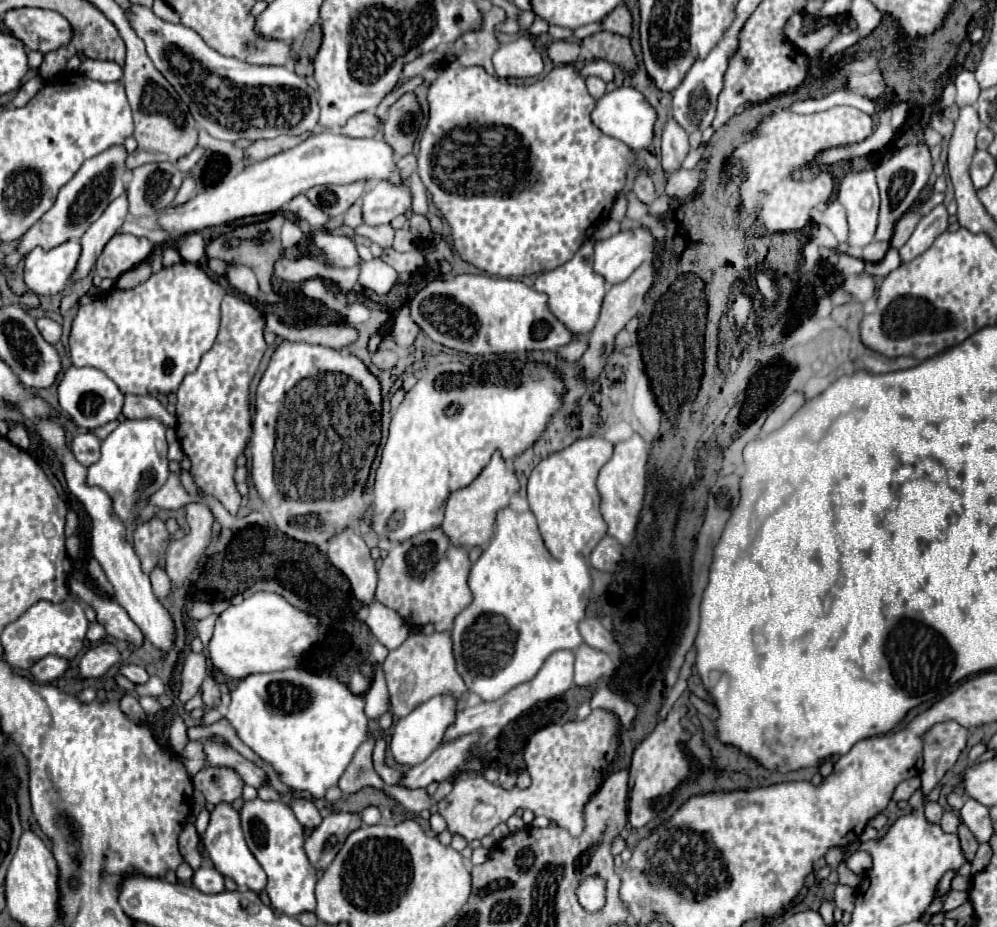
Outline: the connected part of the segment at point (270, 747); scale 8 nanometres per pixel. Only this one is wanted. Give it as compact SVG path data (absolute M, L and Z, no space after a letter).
M298 668L298 670L284 670L284 672L276 672L276 674L250 674L248 678L240 680L240 684L238 684L236 690L234 690L234 698L232 698L230 706L228 706L226 718L228 718L228 722L232 724L232 728L236 730L238 738L240 738L248 748L252 748L262 760L270 762L272 768L276 770L276 774L280 776L280 780L282 780L284 784L288 784L294 792L308 792L308 794L310 794L312 798L316 798L316 800L318 800L318 798L324 798L326 790L338 784L342 772L344 772L346 766L352 762L354 752L356 752L358 746L368 738L368 716L364 714L364 696L352 694L350 688L348 688L346 684L342 684L338 678L332 678L332 676L328 676L328 674L312 674L312 672L306 672L306 670L300 670L300 668Z

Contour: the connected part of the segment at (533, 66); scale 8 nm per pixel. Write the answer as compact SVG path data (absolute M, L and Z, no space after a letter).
M528 36L502 44L494 54L494 68L498 78L534 78L542 72L542 54L532 46Z

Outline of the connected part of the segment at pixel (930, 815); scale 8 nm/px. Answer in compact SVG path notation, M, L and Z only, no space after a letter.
M930 802L930 804L926 804L926 808L924 808L924 816L926 816L926 820L930 822L930 824L938 824L940 822L940 818L942 818L942 808L940 808L940 804L938 802Z

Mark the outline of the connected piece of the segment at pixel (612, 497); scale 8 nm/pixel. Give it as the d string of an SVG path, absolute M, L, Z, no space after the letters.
M634 434L632 438L618 442L614 446L614 456L602 466L598 476L598 490L602 496L602 516L608 524L608 534L614 536L622 546L628 546L628 542L632 542L638 514L642 510L646 492L646 462L648 462L648 446L642 440L642 436Z

